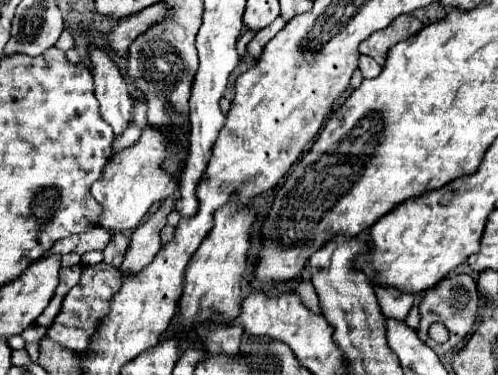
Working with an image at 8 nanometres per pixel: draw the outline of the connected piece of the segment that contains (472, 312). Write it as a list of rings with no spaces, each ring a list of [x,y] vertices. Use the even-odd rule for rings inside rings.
[[[450,274],[446,276],[434,290],[426,290],[424,300],[420,302],[418,310],[420,310],[420,328],[418,328],[418,338],[422,342],[426,342],[428,346],[434,346],[438,356],[446,356],[450,352],[456,350],[458,344],[462,344],[466,340],[466,336],[470,334],[474,322],[476,322],[476,312],[478,312],[478,290],[476,290],[476,282],[466,276],[466,274]],[[440,322],[448,328],[450,338],[444,344],[436,344],[434,340],[430,340],[428,336],[428,328],[430,324]]]

